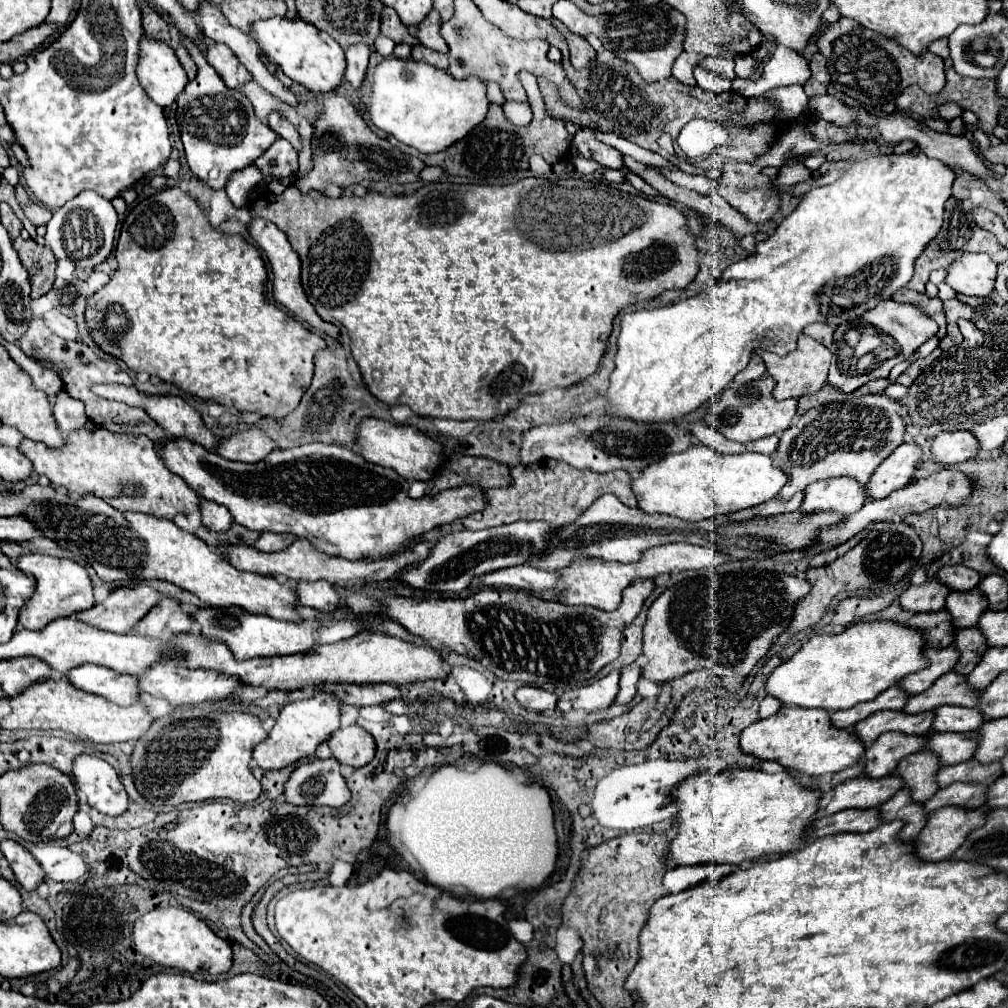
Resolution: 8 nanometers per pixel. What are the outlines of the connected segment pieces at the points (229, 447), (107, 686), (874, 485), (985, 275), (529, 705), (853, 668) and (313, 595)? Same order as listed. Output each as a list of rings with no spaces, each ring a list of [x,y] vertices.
[[[246,429],[218,443],[218,455],[228,461],[242,463],[258,463],[270,451],[274,451],[276,443],[262,429]]]
[[[80,665],[68,673],[68,679],[74,687],[108,697],[108,701],[116,705],[134,705],[134,701],[142,699],[138,677],[114,673],[100,665]]]
[[[902,443],[886,461],[882,461],[882,465],[878,465],[874,477],[866,483],[866,495],[872,499],[884,499],[902,485],[908,485],[918,463],[920,447],[914,443]]]
[[[966,253],[948,267],[944,281],[956,293],[988,297],[996,281],[996,263],[986,253]]]
[[[538,687],[516,689],[516,699],[528,711],[542,713],[546,709],[556,709],[556,697],[544,689],[538,689]]]
[[[862,621],[846,627],[844,633],[838,635],[814,635],[790,661],[772,671],[766,691],[780,699],[782,705],[826,709],[834,713],[878,697],[886,687],[896,685],[906,675],[926,665],[928,661],[924,657],[920,633],[896,621]]]
[[[302,581],[298,583],[296,593],[304,607],[312,607],[322,613],[334,613],[340,607],[338,591],[326,581]]]

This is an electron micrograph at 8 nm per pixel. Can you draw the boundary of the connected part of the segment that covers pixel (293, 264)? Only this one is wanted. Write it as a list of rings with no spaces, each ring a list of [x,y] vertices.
[[[256,217],[256,219],[250,221],[250,235],[264,249],[264,253],[266,253],[266,257],[270,261],[270,267],[272,267],[272,273],[274,273],[274,281],[272,283],[274,283],[274,299],[276,299],[276,303],[280,303],[282,307],[286,307],[296,319],[300,319],[300,321],[312,325],[316,331],[326,333],[326,335],[330,335],[330,337],[336,339],[340,335],[340,329],[336,325],[330,325],[330,323],[322,321],[318,317],[316,309],[306,299],[306,293],[304,293],[304,289],[300,285],[300,257],[292,251],[286,233],[282,233],[276,225],[272,225],[272,223]]]

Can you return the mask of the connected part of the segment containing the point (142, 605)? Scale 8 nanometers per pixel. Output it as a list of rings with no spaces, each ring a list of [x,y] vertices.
[[[148,585],[120,587],[114,589],[102,603],[76,613],[74,617],[86,625],[124,635],[158,603],[160,597],[162,595]]]

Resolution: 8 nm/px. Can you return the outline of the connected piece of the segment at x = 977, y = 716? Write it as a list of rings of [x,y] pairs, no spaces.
[[[942,705],[936,709],[936,717],[932,723],[932,731],[974,731],[984,723],[984,715],[978,709],[968,707],[956,707],[956,705]]]

